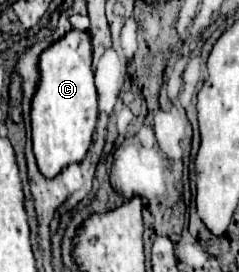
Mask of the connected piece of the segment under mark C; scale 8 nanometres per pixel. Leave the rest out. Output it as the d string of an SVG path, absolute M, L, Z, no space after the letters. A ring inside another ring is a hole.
M71 29L63 39L43 51L39 59L39 85L31 103L33 153L45 177L59 175L67 165L81 163L91 147L97 125L97 89L93 83L93 45L85 31Z

